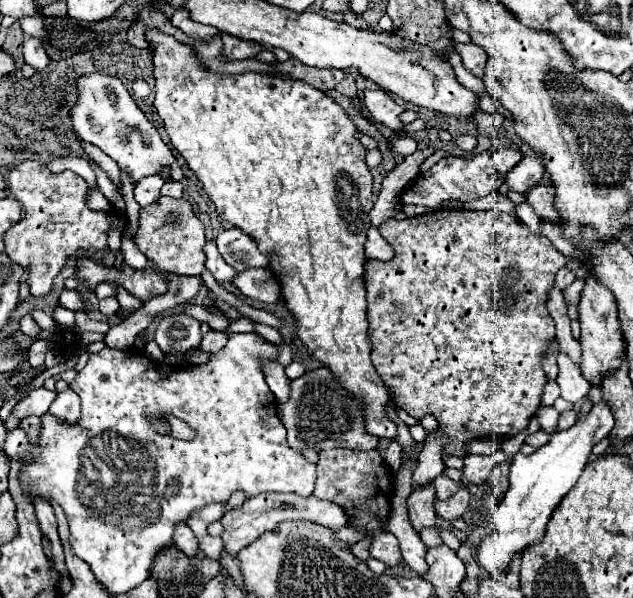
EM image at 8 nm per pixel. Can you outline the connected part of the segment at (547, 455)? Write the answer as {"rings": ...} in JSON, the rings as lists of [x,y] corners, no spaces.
{"rings":[[[597,401],[591,411],[575,421],[575,425],[567,431],[557,431],[549,437],[549,443],[533,451],[531,455],[517,453],[513,457],[511,473],[509,473],[509,491],[505,499],[499,503],[497,511],[493,513],[495,531],[489,533],[479,545],[475,553],[475,561],[483,567],[489,575],[497,577],[509,571],[511,557],[515,553],[523,553],[523,549],[539,543],[543,539],[545,527],[551,519],[551,513],[561,503],[567,491],[577,483],[583,467],[591,457],[591,449],[605,439],[615,425],[611,407],[605,401]]]}

